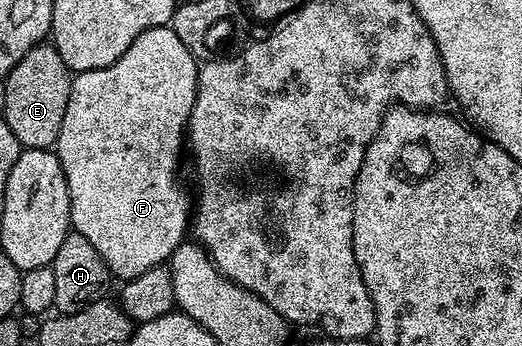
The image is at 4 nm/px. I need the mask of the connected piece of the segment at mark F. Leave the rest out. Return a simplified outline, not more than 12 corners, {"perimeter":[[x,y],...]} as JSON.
{"perimeter":[[168,26],[76,73],[71,229],[131,281],[183,244],[200,62]]}

